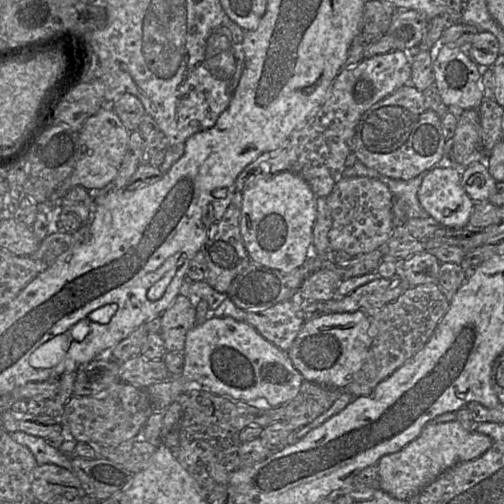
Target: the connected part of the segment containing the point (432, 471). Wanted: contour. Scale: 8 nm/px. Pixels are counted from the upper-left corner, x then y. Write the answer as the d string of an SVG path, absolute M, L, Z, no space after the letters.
M458 421L428 422L421 433L398 452L382 456L378 462L380 488L392 497L407 501L454 465L480 457L493 440L475 430L466 430Z

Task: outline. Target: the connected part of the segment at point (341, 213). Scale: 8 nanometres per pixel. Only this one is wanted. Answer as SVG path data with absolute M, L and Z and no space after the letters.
M343 177L325 198L331 212L330 251L345 251L352 257L369 253L385 244L394 228L394 197L384 183L368 177Z

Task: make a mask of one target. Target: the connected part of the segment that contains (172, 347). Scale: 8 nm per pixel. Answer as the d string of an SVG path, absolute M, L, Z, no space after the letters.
M178 295L169 308L161 314L161 335L167 352L183 352L186 333L196 323L196 308L190 300Z

